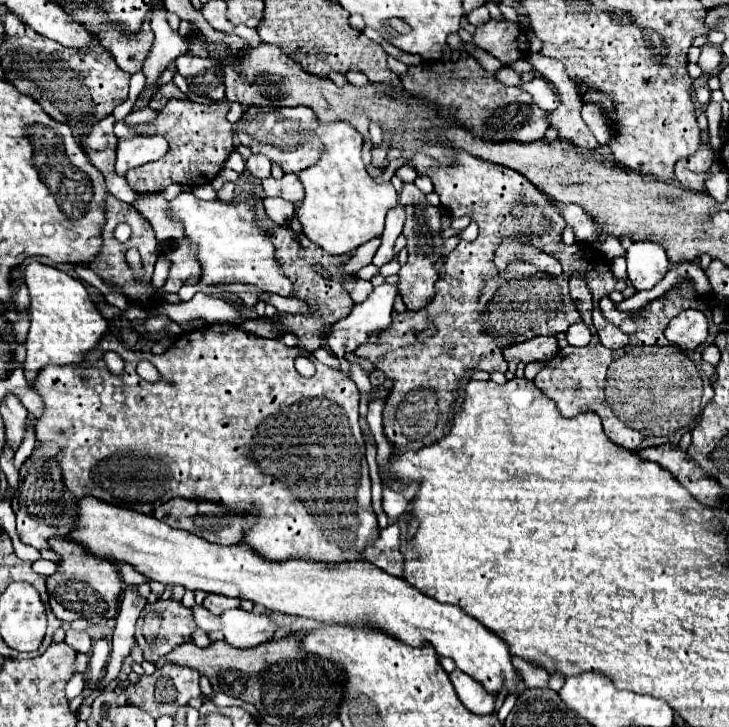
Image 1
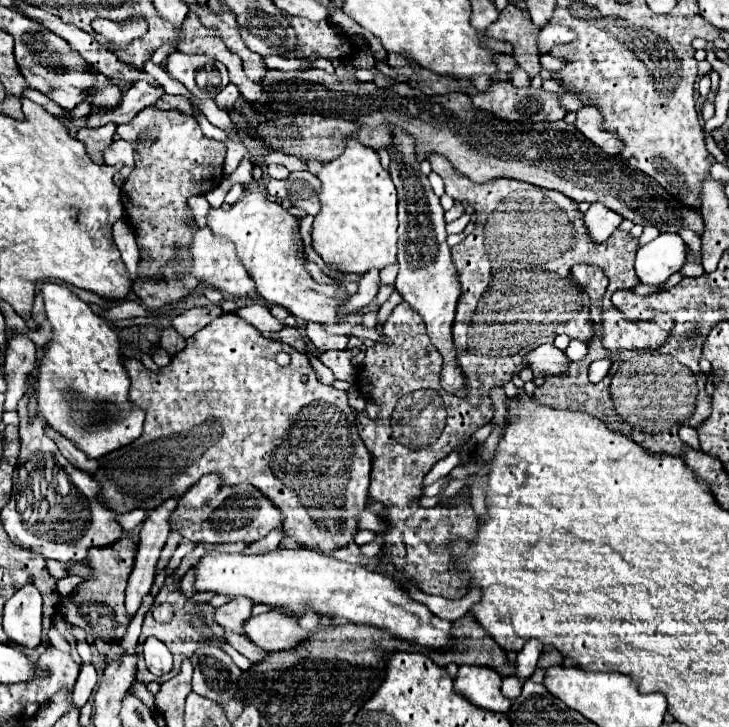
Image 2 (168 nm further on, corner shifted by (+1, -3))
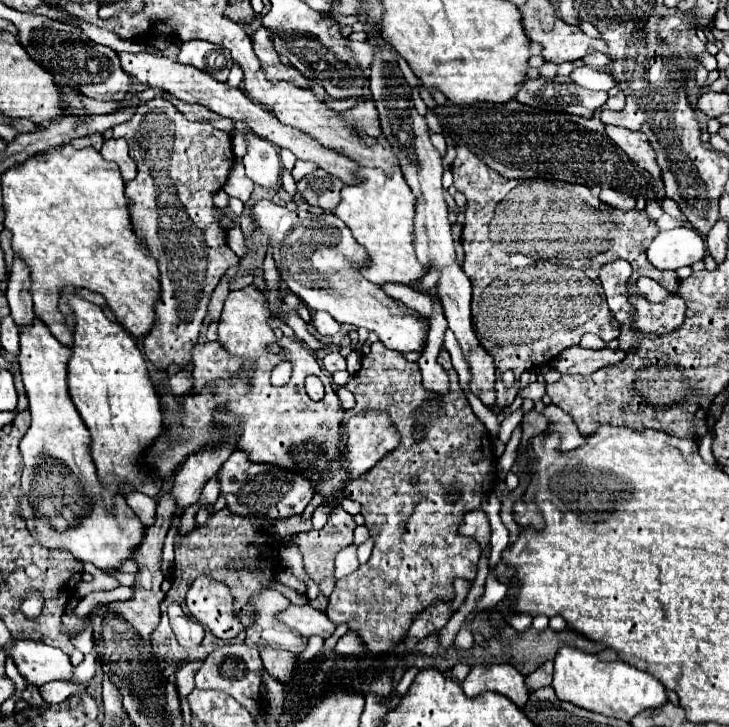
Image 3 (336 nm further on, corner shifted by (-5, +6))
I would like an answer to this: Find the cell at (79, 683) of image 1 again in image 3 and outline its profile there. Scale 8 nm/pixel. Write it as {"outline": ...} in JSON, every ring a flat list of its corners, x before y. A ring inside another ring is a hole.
{"outline":[[86,655,84,661,74,667,74,675,72,675,70,683,78,683,78,681,82,681,82,685,90,683,96,675,96,665,98,665,96,655]]}

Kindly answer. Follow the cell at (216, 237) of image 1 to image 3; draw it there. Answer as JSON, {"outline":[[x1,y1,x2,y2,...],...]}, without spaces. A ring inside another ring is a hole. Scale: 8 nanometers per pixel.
{"outline":[[258,199,252,205,252,215,258,229,266,235,266,243,282,275,280,279,310,311,326,311,342,325,374,331,394,351,422,351,426,321,420,315,410,315,396,307,394,299,382,287,360,275,354,263,364,263,366,253,338,217,332,213,314,215,310,211,290,211,270,199]]}

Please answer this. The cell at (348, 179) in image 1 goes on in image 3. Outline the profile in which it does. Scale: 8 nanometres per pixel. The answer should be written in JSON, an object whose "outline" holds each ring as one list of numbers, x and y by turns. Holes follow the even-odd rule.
{"outline":[[398,165,392,167,392,175,388,177,382,169,370,169,360,167,356,171,356,183,342,187,342,201,334,209,334,215,346,223,346,227,352,231,354,239,366,249,366,267,362,265,360,271,366,275,372,283,404,283,410,285,418,281,422,275,426,275,426,269,418,263,414,249,412,249,412,223,414,223,414,195,410,195,410,187,406,185]]}

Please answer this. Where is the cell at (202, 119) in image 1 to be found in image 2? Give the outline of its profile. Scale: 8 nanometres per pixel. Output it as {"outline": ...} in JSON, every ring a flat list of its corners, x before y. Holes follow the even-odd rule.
{"outline":[[156,106,144,108,132,122,118,126,116,132,120,132,120,138,130,142,134,148,136,168,132,170,132,174,122,186,122,204,126,216,130,218,128,224,132,226,132,230,136,230,138,248,144,248,148,252,148,256,140,258,138,262,140,280,136,280,134,284,134,294,148,310,162,310,172,302,184,300,198,288,198,278,192,274,192,256,190,256,190,246,194,240,196,226,190,226,194,218,188,208,188,198,194,194,206,194,222,182,226,148,222,142,206,138,192,116,180,114,176,110,160,110]]}

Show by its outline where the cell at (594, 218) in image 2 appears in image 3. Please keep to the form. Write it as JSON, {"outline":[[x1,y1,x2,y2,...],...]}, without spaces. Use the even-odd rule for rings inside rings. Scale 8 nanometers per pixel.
{"outline":[[602,189,600,201,612,209,618,209,618,211,632,211,636,205,636,199,632,195,622,195,622,193,610,191,610,189]]}

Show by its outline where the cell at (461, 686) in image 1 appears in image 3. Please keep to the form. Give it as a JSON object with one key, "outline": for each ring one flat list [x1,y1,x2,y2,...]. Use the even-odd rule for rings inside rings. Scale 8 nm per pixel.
{"outline":[[510,663,474,665,466,675,466,679,462,681,462,689,468,697,476,697,484,691,494,691,506,695,518,707,526,703,526,695,528,695,528,689,524,685,524,675,520,675,514,667,510,667]]}

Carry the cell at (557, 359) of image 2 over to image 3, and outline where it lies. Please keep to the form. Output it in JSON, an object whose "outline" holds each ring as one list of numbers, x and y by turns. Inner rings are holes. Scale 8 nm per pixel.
{"outline":[[572,345,568,349,562,349,558,353,558,357,554,359,554,369,558,373,580,373,580,375,590,375,594,373,598,367,606,367,606,365,614,365,620,363,624,359,624,351,620,349,602,349,602,351,594,351,594,349,582,349,578,345]]}

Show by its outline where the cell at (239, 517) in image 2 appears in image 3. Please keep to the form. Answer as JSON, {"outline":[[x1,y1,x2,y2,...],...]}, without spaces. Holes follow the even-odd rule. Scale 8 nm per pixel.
{"outline":[[234,451,216,473,220,481,220,497,226,499,230,513,246,519,288,519,300,515,312,499,312,487,300,475,292,471,282,471,280,467,266,467,260,463,250,463,244,451]]}

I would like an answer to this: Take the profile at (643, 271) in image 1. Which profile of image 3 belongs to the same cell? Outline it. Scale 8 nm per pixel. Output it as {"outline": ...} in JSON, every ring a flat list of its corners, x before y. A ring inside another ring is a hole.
{"outline":[[674,227,670,231,660,231,646,255,656,269,678,269,704,259,706,247,692,227]]}

